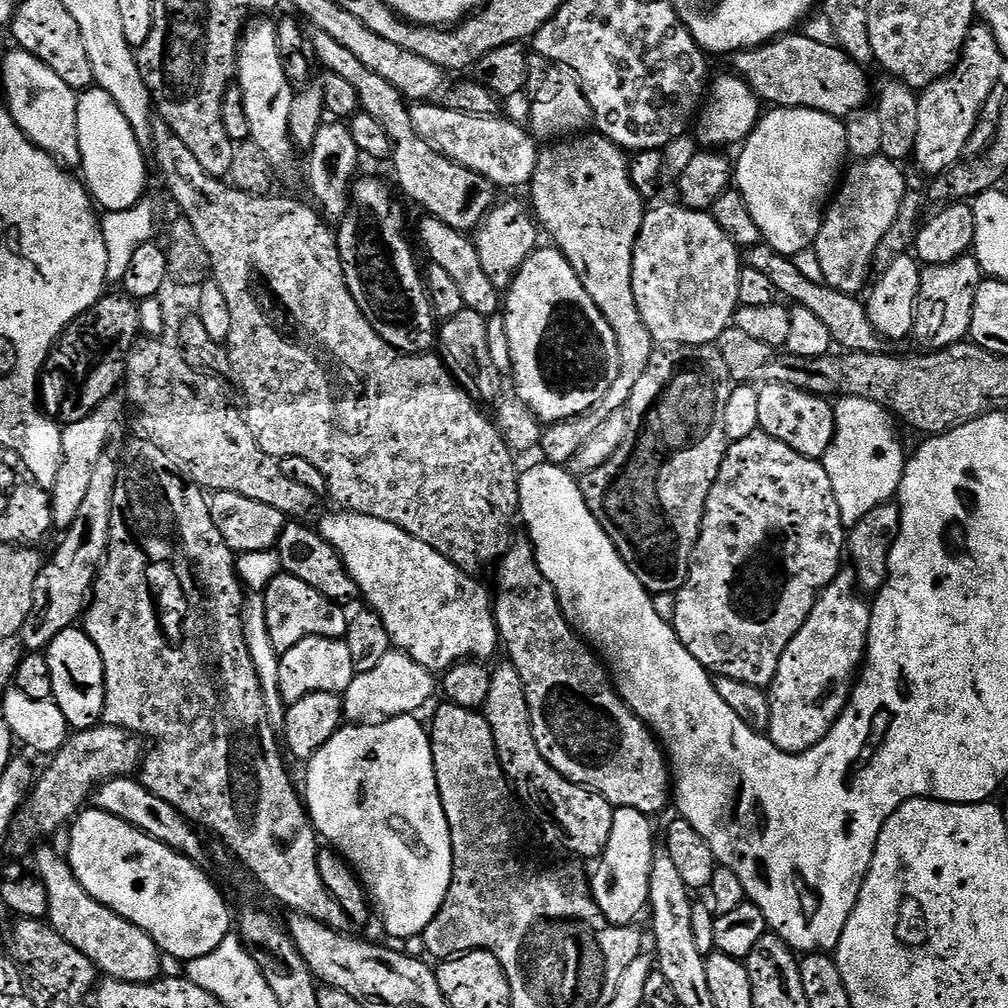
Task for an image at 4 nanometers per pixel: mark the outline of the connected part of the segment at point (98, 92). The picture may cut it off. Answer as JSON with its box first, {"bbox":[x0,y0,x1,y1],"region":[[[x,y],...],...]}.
{"bbox":[78,86,150,212],"region":[[[93,86],[79,93],[78,146],[83,183],[104,212],[130,210],[145,199],[148,166],[150,170],[149,161],[144,161],[145,149],[141,148],[130,122],[126,122],[126,114],[118,110],[118,102],[106,90]]]}

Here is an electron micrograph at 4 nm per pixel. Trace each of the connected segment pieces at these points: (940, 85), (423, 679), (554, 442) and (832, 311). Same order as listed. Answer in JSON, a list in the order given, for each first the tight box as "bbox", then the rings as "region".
[{"bbox":[914,22,1006,177],"region":[[[983,22],[973,23],[955,68],[919,93],[918,142],[914,161],[922,171],[928,172],[929,177],[938,176],[961,163],[966,142],[970,142],[970,134],[974,134],[978,114],[986,98],[990,98],[990,90],[1001,83],[1004,64],[1006,57],[998,50],[998,42],[994,42],[994,34],[988,25]]]},{"bbox":[344,650,438,724],"region":[[[393,650],[374,666],[374,670],[358,672],[344,697],[344,720],[354,724],[381,724],[395,716],[411,716],[428,704],[428,699],[438,692],[437,677],[426,666],[418,666],[403,650]]]},{"bbox":[530,134,654,465],"region":[[[581,134],[559,142],[549,143],[547,146],[541,147],[536,153],[536,165],[534,166],[534,174],[532,175],[532,183],[530,191],[532,191],[531,211],[534,213],[534,219],[541,229],[544,228],[552,235],[551,243],[563,252],[565,258],[570,262],[570,266],[574,270],[574,274],[578,274],[578,282],[582,282],[582,286],[586,286],[586,294],[590,294],[590,298],[594,298],[594,306],[598,306],[598,310],[602,310],[602,318],[606,318],[606,322],[610,322],[610,330],[614,330],[614,338],[618,342],[618,358],[620,365],[618,366],[618,374],[614,378],[614,382],[610,382],[610,390],[606,390],[606,398],[602,398],[602,402],[598,402],[594,406],[590,406],[588,412],[583,412],[580,416],[575,416],[569,420],[559,420],[556,424],[549,424],[540,433],[539,451],[544,451],[543,459],[549,464],[567,465],[574,458],[574,454],[578,454],[580,447],[586,442],[586,438],[590,438],[590,434],[594,434],[594,430],[598,430],[598,426],[602,426],[602,422],[613,410],[627,409],[630,402],[630,394],[634,394],[634,385],[638,383],[638,378],[642,378],[642,373],[646,371],[646,362],[650,362],[654,351],[654,341],[650,330],[646,330],[646,322],[642,322],[642,314],[638,314],[638,302],[634,302],[634,282],[632,281],[632,255],[634,254],[634,246],[636,245],[636,235],[642,230],[642,222],[646,211],[645,197],[634,186],[634,182],[628,173],[630,160],[626,155],[625,149],[619,148],[614,142],[610,142],[605,136],[599,134]]]},{"bbox":[746,242,885,352],"region":[[[763,242],[747,249],[746,264],[747,267],[766,274],[766,278],[770,278],[770,282],[774,282],[777,293],[785,301],[793,300],[791,302],[793,305],[812,311],[826,325],[826,330],[830,330],[833,345],[840,347],[841,344],[844,352],[885,351],[885,341],[874,330],[863,299],[860,300],[851,292],[839,292],[829,288],[825,283],[819,284],[810,281],[798,270],[792,258],[773,252],[772,247]]]}]

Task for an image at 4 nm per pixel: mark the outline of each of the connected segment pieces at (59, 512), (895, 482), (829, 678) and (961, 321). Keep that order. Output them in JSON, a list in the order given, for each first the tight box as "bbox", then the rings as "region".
[{"bbox":[50,394,126,530],"region":[[[113,394],[107,396],[96,409],[82,422],[67,425],[62,431],[62,454],[64,461],[58,470],[58,478],[50,489],[53,525],[57,529],[67,530],[74,522],[85,501],[86,492],[90,487],[90,478],[93,477],[95,463],[103,456],[109,447],[108,439],[116,428],[116,423],[124,416],[126,400],[123,395]]]},{"bbox":[823,396,906,526],"region":[[[846,396],[835,401],[836,429],[830,450],[826,450],[823,458],[826,474],[830,474],[830,482],[834,486],[834,498],[838,498],[838,510],[842,514],[842,522],[846,526],[857,524],[862,517],[870,514],[874,506],[889,503],[900,491],[900,479],[904,477],[906,451],[896,441],[896,432],[892,429],[889,413],[883,404],[876,404],[866,398]]]},{"bbox":[766,571,871,754],"region":[[[841,571],[840,575],[834,578],[834,582],[830,582],[820,591],[820,599],[810,610],[802,630],[798,630],[790,646],[786,646],[778,662],[778,670],[767,689],[770,722],[766,735],[772,744],[781,748],[785,754],[805,752],[813,748],[819,740],[826,738],[836,719],[844,713],[844,707],[848,705],[858,679],[858,669],[866,660],[871,617],[869,601],[862,595],[856,583],[855,571]]]},{"bbox":[912,254,982,350],"region":[[[969,254],[958,258],[953,264],[930,264],[920,269],[920,293],[916,296],[916,317],[912,327],[912,336],[924,350],[949,348],[951,344],[961,343],[972,331],[972,315],[974,314],[974,294],[978,294],[978,286],[982,279],[980,264],[975,255]]]}]

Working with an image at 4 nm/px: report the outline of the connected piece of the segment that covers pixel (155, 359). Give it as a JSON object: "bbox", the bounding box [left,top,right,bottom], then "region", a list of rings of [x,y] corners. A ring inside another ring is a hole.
{"bbox":[123,338,318,522],"region":[[[160,338],[154,340],[141,339],[133,347],[124,369],[123,387],[128,387],[126,400],[144,415],[144,424],[148,427],[147,435],[152,444],[162,450],[179,466],[187,479],[194,481],[198,487],[209,493],[229,492],[242,494],[242,498],[254,498],[258,502],[266,502],[266,506],[274,506],[285,518],[296,522],[304,522],[316,508],[318,496],[299,482],[292,482],[282,474],[279,459],[258,446],[254,434],[250,434],[245,413],[228,405],[224,397],[224,388],[215,375],[204,371],[196,371],[184,357],[177,346],[166,345]]]}

